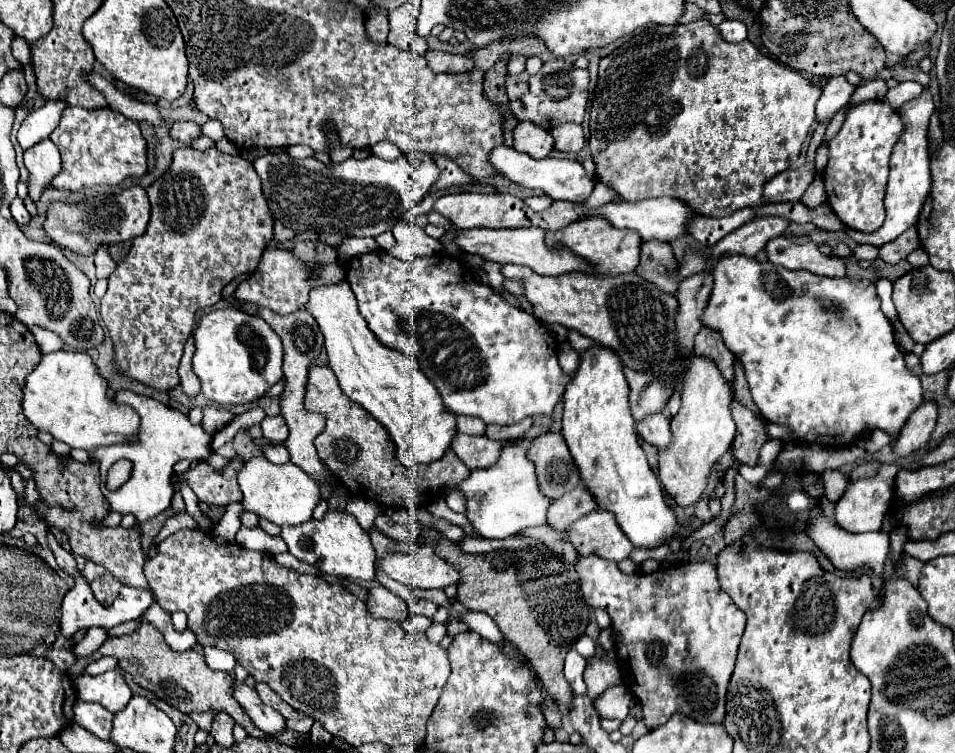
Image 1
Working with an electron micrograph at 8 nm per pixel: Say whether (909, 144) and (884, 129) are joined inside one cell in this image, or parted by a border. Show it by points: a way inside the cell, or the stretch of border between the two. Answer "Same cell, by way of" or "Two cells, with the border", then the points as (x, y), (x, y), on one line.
Two cells, with the border (885, 220), (886, 207), (884, 199), (888, 186), (889, 160), (895, 144), (898, 143), (902, 133), (905, 131), (905, 123), (898, 110)

